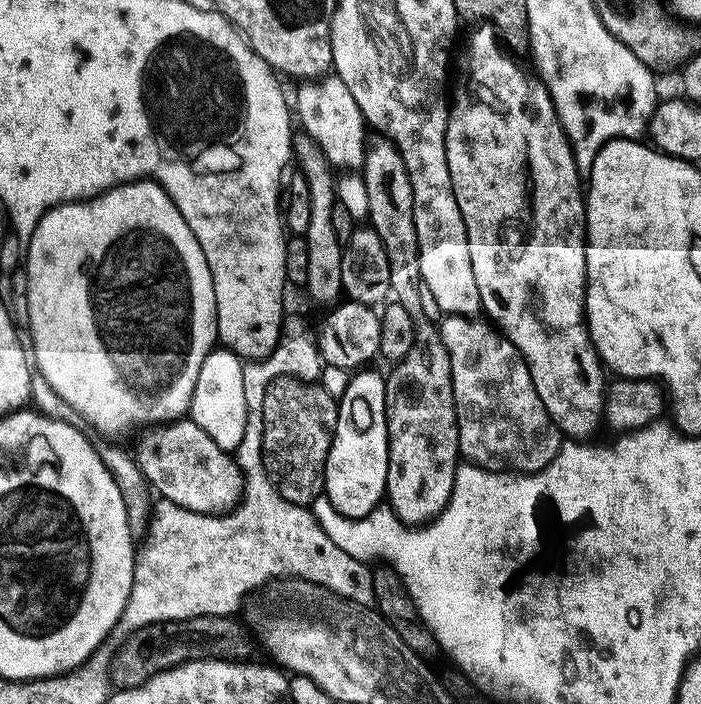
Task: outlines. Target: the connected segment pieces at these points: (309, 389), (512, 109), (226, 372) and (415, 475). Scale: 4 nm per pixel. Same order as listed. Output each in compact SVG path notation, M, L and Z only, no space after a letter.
M290 378L276 381L266 390L266 398L262 402L262 454L264 455L264 473L270 482L277 486L284 484L316 484L323 485L326 458L330 454L332 439L336 433L338 418L338 400L331 396L316 382L299 382Z
M484 22L472 32L468 40L468 72L472 75L472 84L476 89L465 96L455 97L448 114L446 130L446 162L450 170L452 193L458 202L458 210L464 219L466 234L470 242L470 266L474 266L474 282L478 282L478 294L487 319L507 337L507 341L524 355L526 376L534 390L538 390L538 398L542 398L542 406L555 420L561 433L568 438L588 438L596 427L602 424L602 409L606 391L605 369L596 355L596 347L588 336L588 326L584 315L584 289L586 287L586 196L582 191L582 177L576 168L576 159L572 153L572 143L560 124L556 107L552 104L552 96L548 88L535 75L527 76L502 47L498 33L491 24Z
M220 346L208 355L206 362L202 362L202 370L198 370L198 382L194 386L190 418L225 450L236 449L246 430L248 407L246 393L242 391L243 373L244 364L241 357Z
M413 315L414 322L414 346L410 350L410 354L406 354L406 358L402 358L391 369L392 373L387 373L384 381L384 389L386 390L386 410L388 416L388 473L386 474L386 500L390 505L396 517L400 519L400 523L405 526L424 526L436 519L440 515L441 510L448 504L448 499L452 493L454 486L454 478L456 477L456 469L458 467L458 457L460 456L460 443L458 442L458 426L456 425L456 407L454 406L454 390L452 389L452 375L450 374L450 356L446 354L446 346L440 337L439 323L434 322L428 316Z

